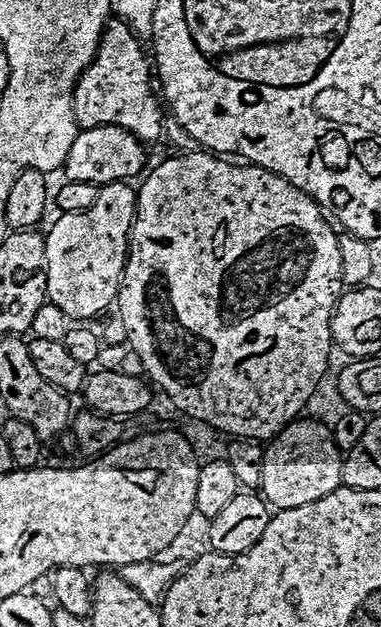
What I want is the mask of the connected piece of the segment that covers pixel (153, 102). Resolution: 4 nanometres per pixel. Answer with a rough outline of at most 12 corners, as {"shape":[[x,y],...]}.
{"shape":[[107,23],[74,87],[79,129],[163,139],[140,37]]}

